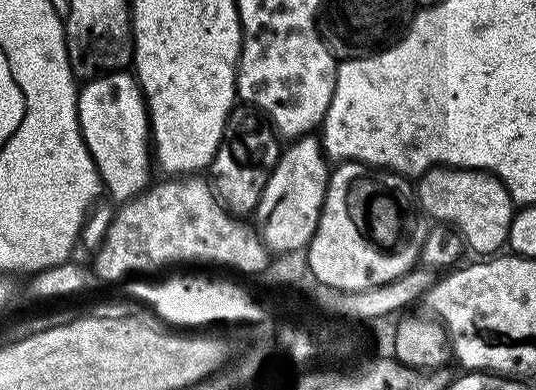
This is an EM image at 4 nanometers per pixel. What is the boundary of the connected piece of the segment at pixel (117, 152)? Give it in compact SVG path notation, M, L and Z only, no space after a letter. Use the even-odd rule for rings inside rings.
M129 71L102 73L86 80L80 86L77 95L77 118L85 145L93 162L97 164L97 174L101 177L104 192L110 193L117 203L124 203L140 197L150 188L149 165L151 169L151 130L149 128L149 111L145 107L145 97L141 94L141 86L137 78Z

